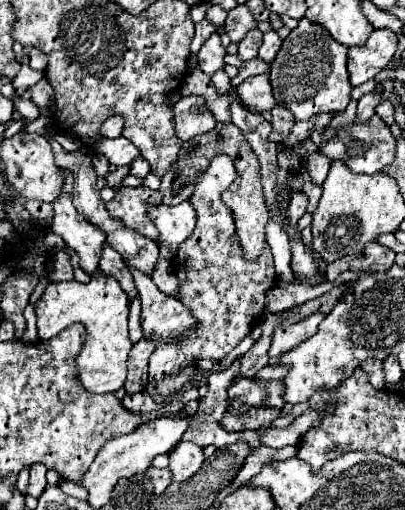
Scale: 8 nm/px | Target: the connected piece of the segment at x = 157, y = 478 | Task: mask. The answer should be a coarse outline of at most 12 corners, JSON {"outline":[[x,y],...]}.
{"outline":[[149,468],[145,474],[153,482],[153,492],[163,494],[171,484],[171,474]]}

